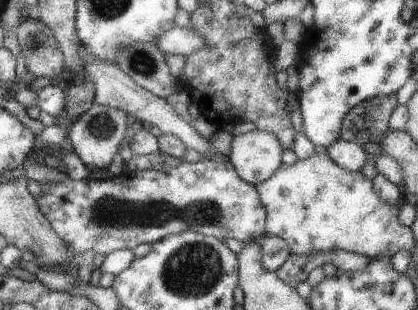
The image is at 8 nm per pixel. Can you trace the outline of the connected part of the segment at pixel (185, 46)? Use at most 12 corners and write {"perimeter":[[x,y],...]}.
{"perimeter":[[174,26],[159,39],[164,54],[188,56],[206,45],[193,28]]}

